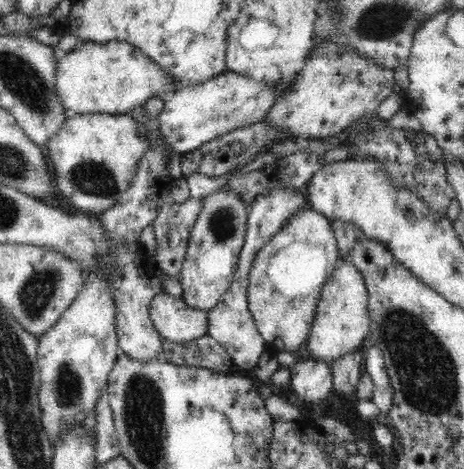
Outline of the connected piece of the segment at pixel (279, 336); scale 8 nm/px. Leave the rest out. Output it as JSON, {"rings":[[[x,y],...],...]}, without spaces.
{"rings":[[[311,208],[287,218],[285,226],[257,252],[249,275],[249,309],[258,332],[274,353],[300,354],[309,339],[323,286],[340,259],[332,222]]]}

